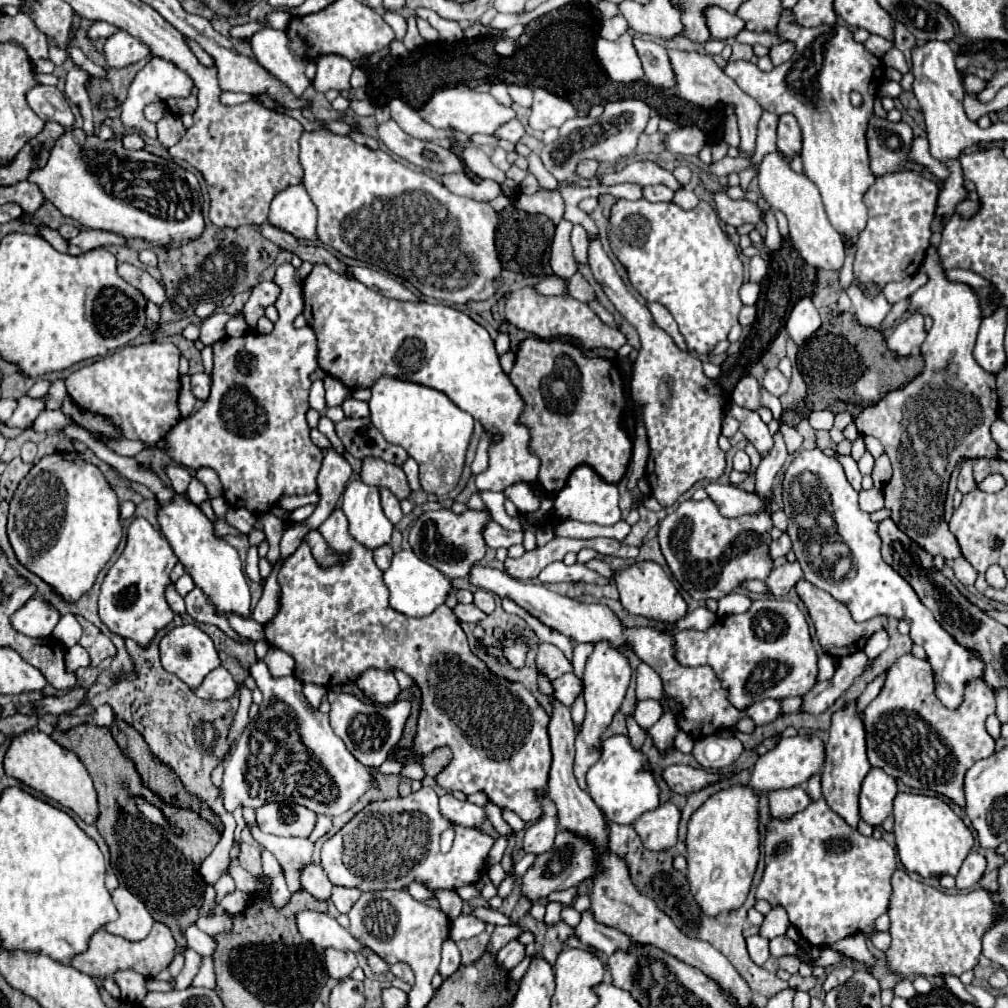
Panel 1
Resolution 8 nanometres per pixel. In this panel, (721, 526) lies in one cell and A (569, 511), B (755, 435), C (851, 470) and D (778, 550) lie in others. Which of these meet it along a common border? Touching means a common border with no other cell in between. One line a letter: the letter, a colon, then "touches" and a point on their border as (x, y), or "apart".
A: apart
B: apart
C: apart
D: touches (769, 552)

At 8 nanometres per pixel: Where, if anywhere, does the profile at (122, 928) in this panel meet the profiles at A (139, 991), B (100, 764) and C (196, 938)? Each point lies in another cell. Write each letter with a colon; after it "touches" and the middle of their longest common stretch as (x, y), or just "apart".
A: apart
B: touches (139, 899)
C: apart

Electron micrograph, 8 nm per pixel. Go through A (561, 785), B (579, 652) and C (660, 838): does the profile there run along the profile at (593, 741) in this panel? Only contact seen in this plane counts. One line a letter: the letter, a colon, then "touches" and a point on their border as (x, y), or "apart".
A: touches (573, 765)
B: touches (586, 661)
C: apart

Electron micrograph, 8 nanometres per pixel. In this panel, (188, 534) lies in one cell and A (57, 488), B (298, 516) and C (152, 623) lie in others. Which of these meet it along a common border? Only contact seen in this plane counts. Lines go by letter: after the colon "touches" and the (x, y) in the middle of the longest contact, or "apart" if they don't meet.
A: apart
B: apart
C: touches (170, 546)

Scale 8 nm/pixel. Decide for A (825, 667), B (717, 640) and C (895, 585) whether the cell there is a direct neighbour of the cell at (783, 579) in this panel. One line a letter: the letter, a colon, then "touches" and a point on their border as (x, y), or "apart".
A: apart
B: touches (775, 597)
C: touches (800, 567)

